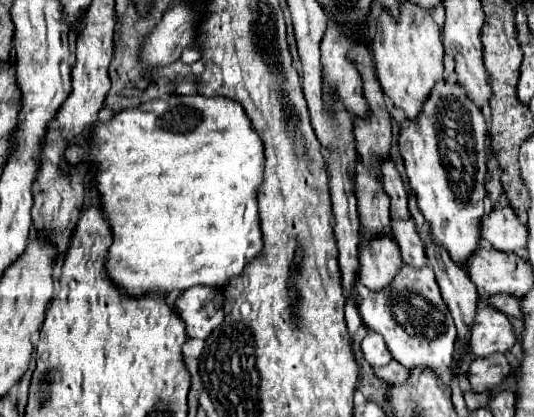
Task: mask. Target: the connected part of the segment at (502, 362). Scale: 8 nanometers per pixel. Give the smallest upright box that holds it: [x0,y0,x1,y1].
[467,353,511,393]

